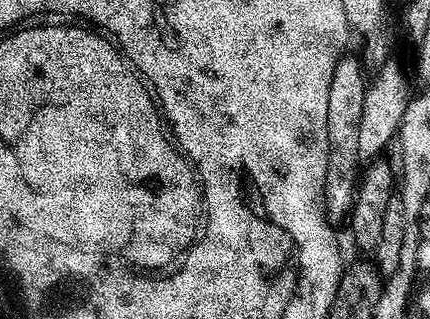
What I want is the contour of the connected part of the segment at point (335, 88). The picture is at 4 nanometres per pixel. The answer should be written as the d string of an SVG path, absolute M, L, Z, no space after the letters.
M345 57L338 61L338 65L334 69L334 81L330 81L330 98L328 99L328 104L326 108L326 133L328 134L328 156L326 157L326 183L324 185L324 213L328 216L328 222L333 225L343 224L347 220L352 208L353 199L356 198L358 180L361 178L362 174L362 160L360 154L358 153L358 125L362 125L362 101L366 101L366 89L368 88L368 83L366 78L364 79L364 74L366 74L365 68L362 66L361 60L359 58L351 59L351 57Z

